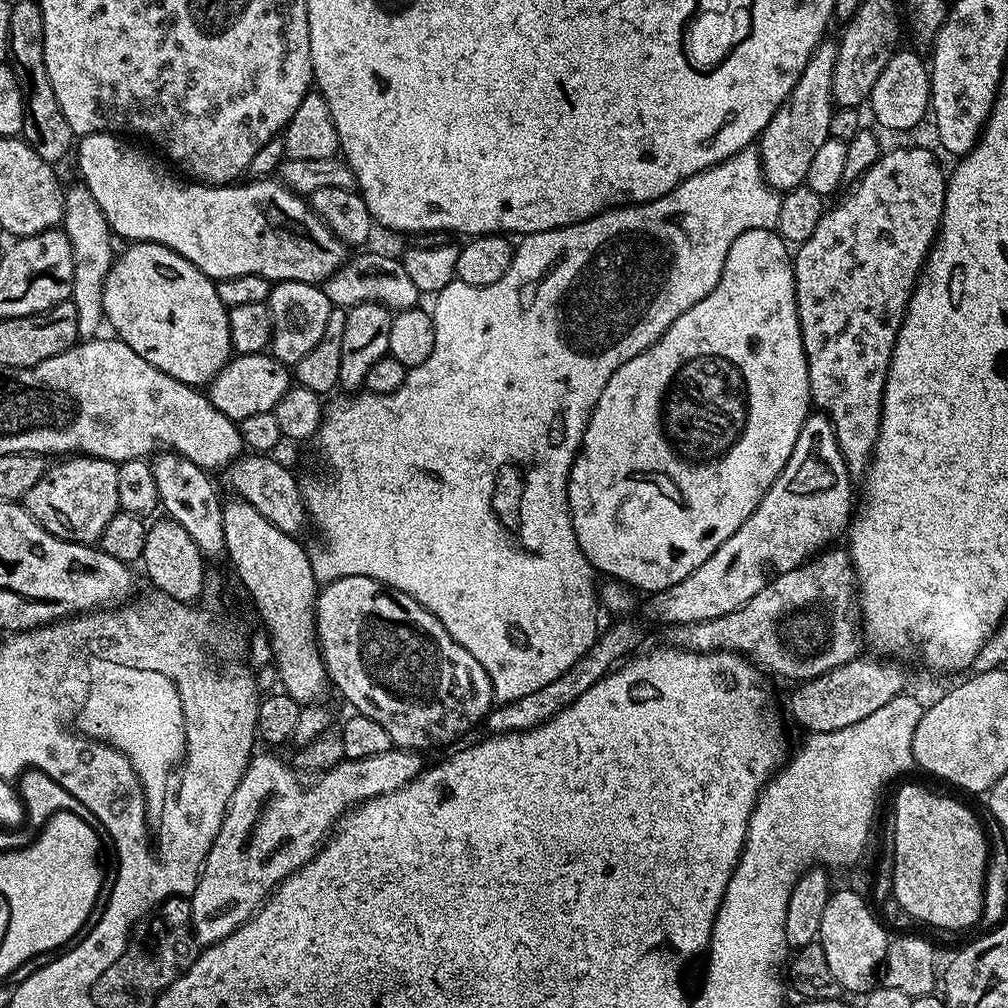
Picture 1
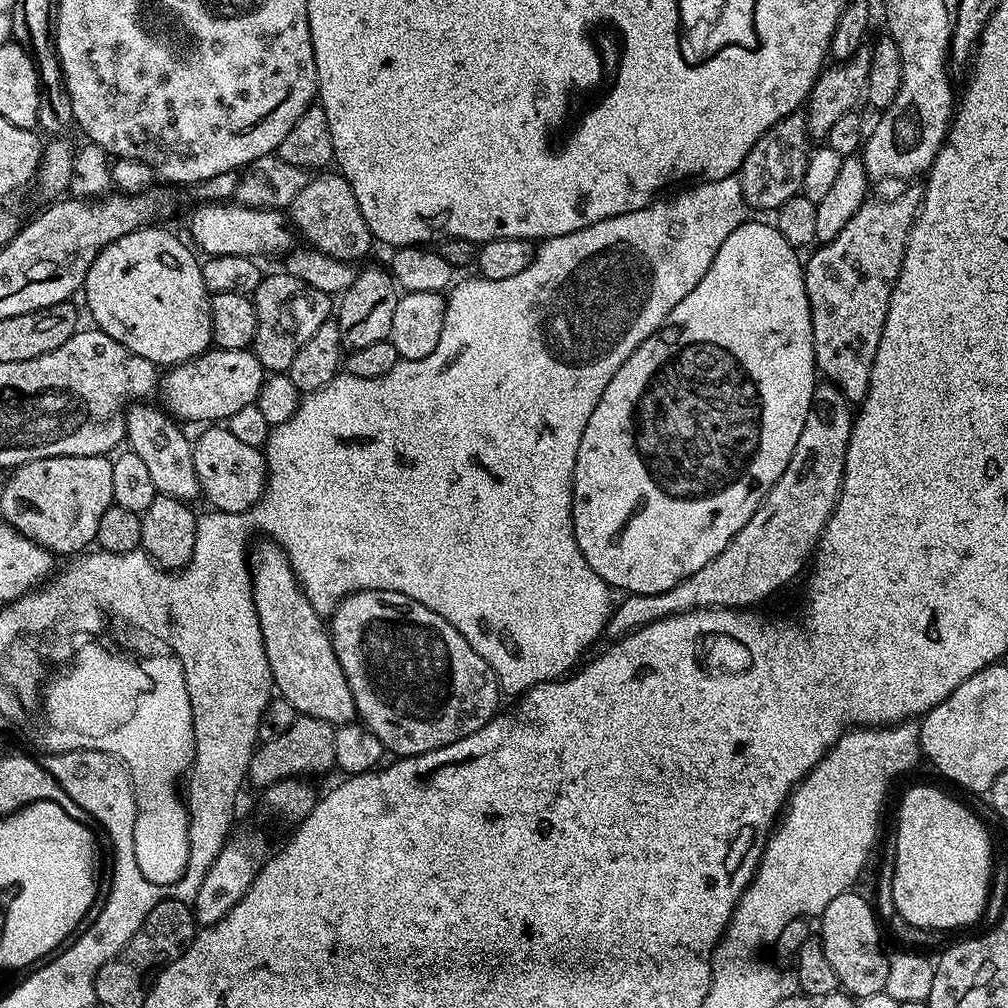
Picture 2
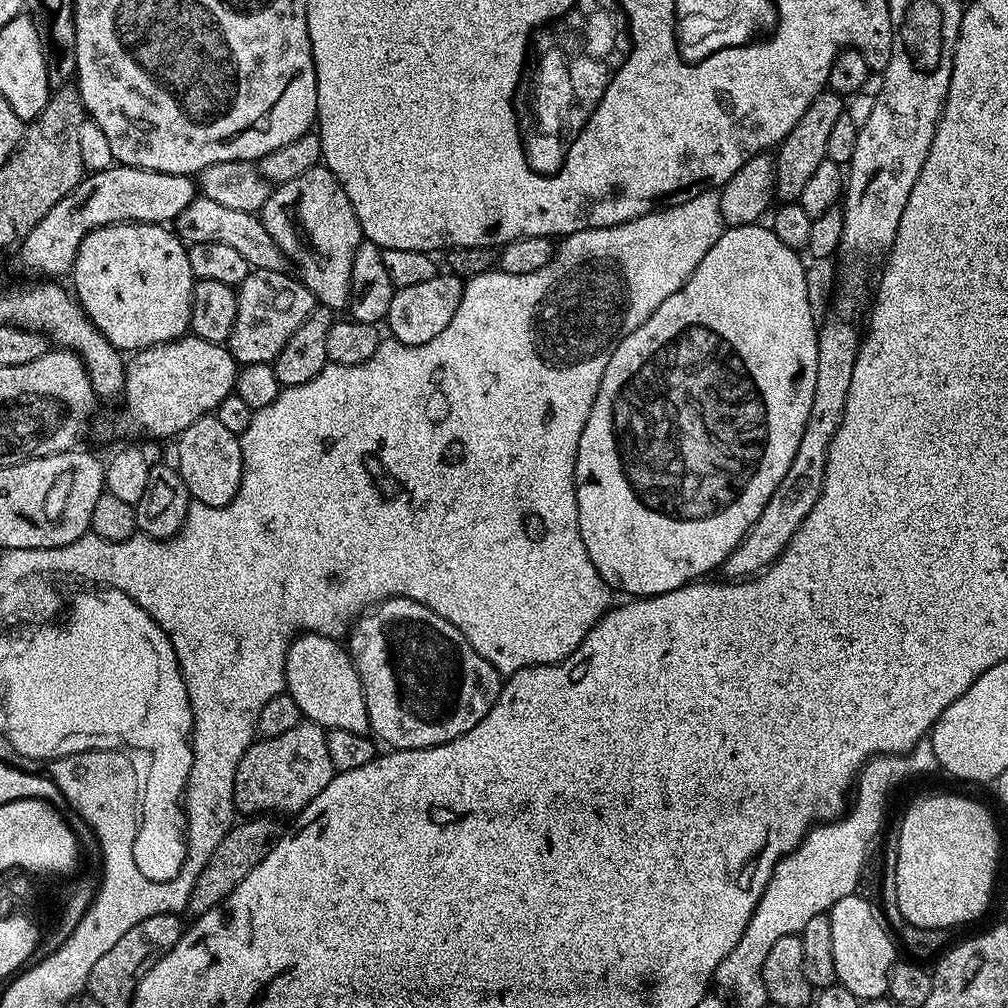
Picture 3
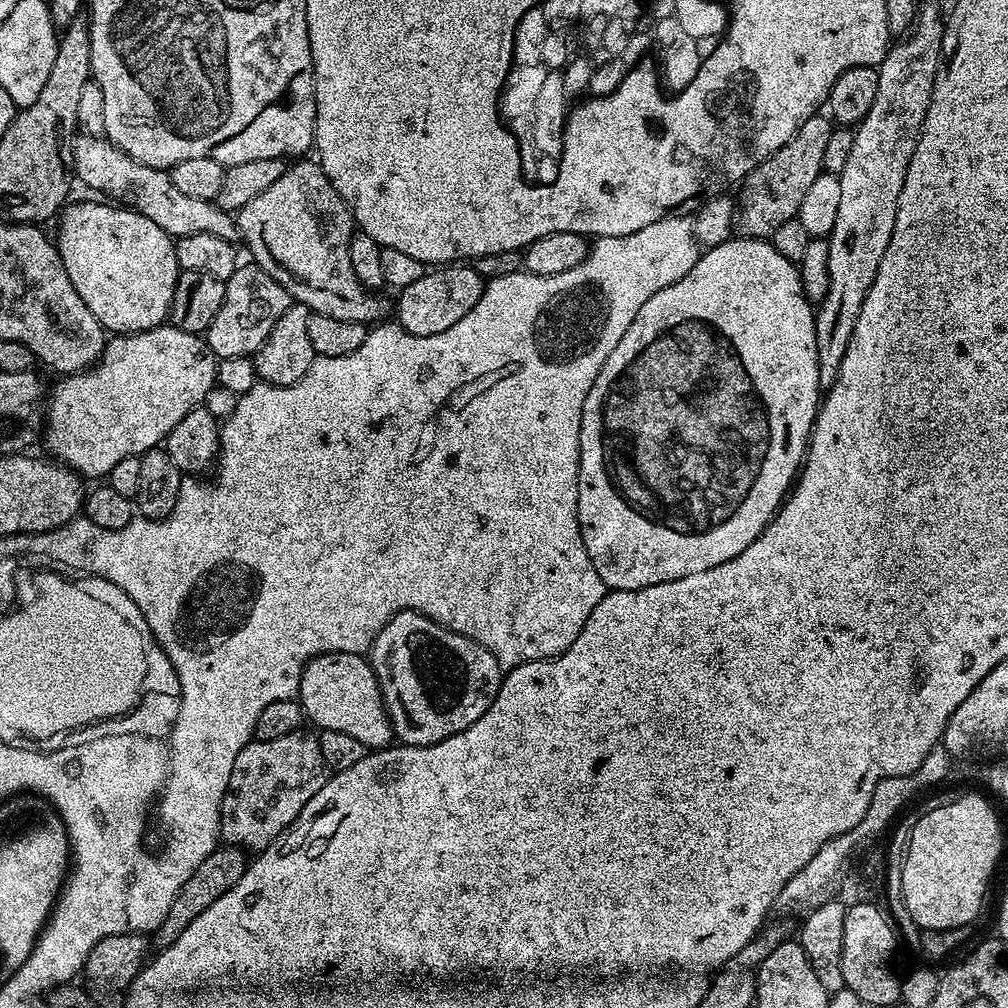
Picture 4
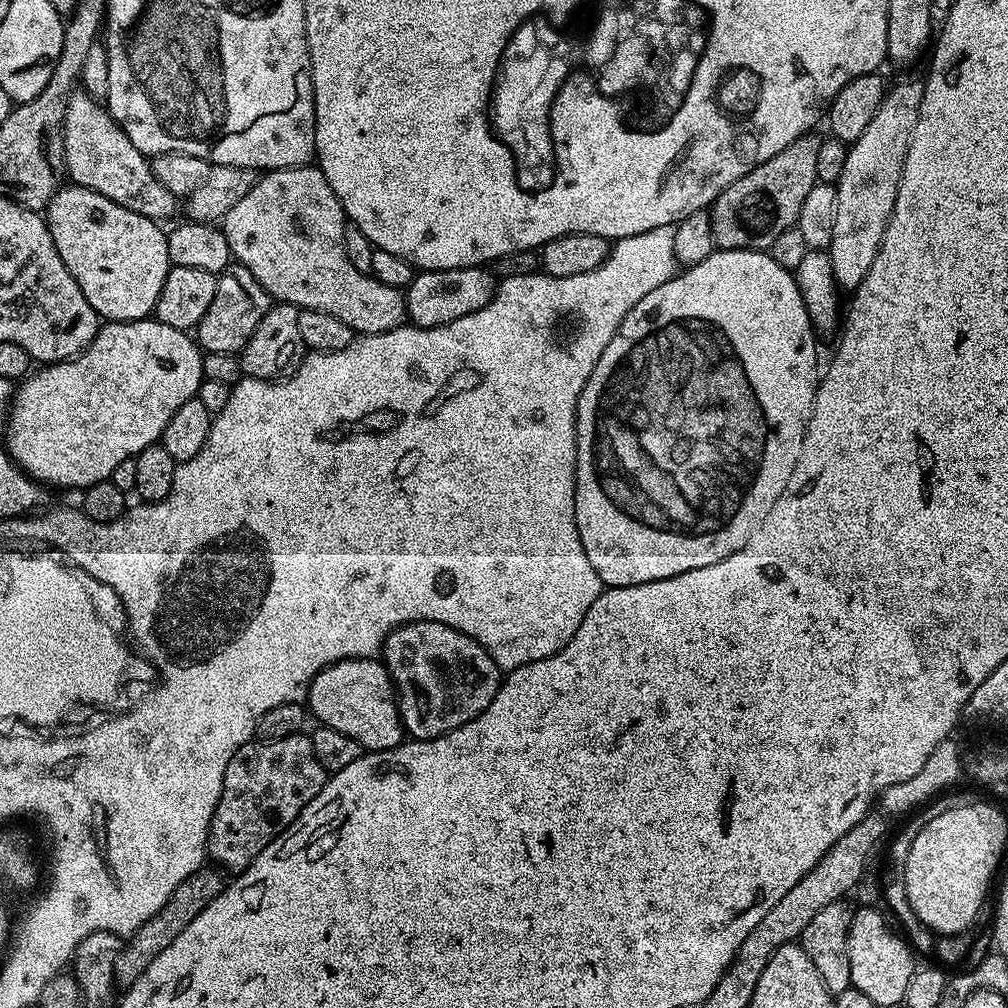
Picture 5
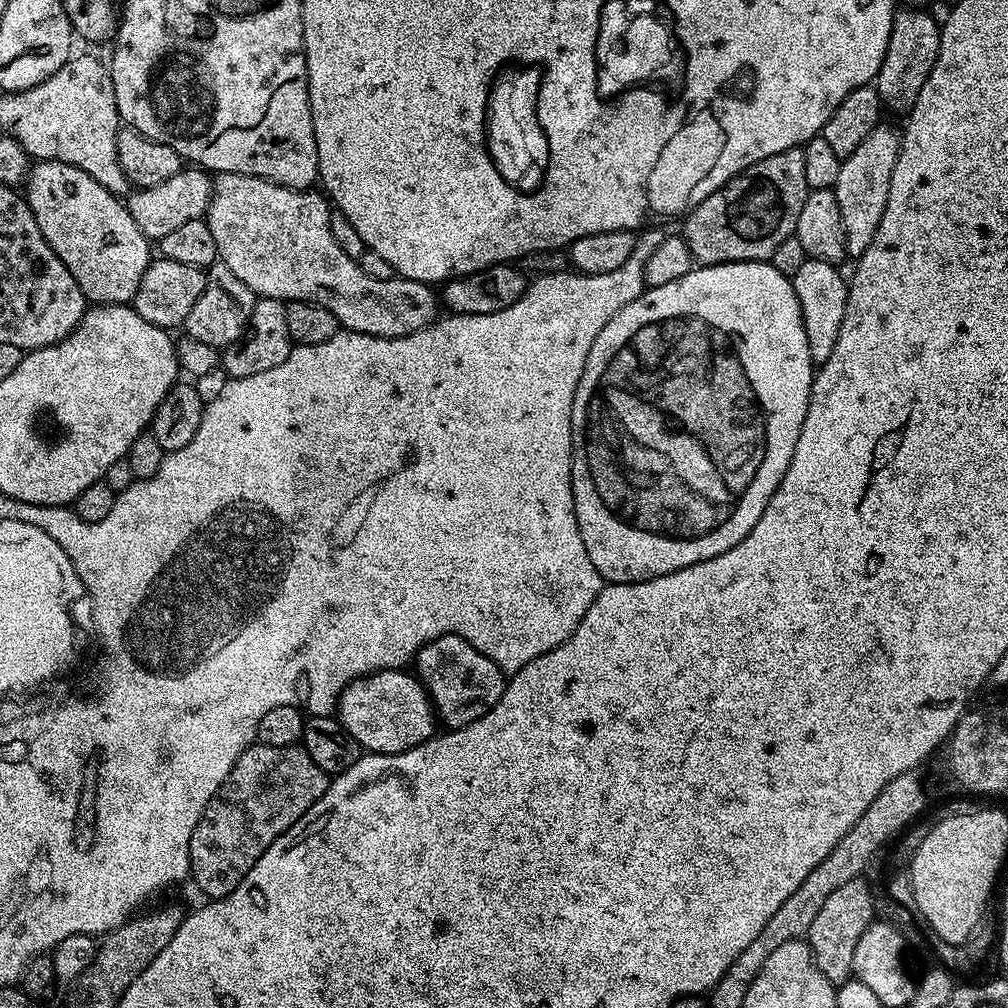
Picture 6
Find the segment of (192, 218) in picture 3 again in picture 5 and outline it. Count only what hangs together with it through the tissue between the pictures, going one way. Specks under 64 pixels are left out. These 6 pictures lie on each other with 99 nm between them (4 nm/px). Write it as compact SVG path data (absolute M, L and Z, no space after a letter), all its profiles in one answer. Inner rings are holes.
M84 90L73 91L64 106L62 128L68 131L64 136L64 164L68 167L68 176L72 179L69 181L73 185L94 190L110 198L110 202L126 210L134 210L134 214L149 216L157 222L163 221L163 216L176 204L175 197L153 178L152 169L144 153L136 149L130 138L126 138L118 121L109 114L107 107L99 99L93 98Z

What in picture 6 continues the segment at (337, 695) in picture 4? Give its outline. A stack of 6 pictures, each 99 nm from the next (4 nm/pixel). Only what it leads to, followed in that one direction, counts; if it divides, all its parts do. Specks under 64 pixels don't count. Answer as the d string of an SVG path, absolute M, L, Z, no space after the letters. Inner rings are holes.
M404 670L369 672L368 675L356 678L343 686L338 696L338 719L344 725L344 729L358 741L361 749L369 753L385 752L387 756L394 756L398 752L418 746L424 740L432 739L434 714L430 698L419 679L412 674L407 676L406 673Z

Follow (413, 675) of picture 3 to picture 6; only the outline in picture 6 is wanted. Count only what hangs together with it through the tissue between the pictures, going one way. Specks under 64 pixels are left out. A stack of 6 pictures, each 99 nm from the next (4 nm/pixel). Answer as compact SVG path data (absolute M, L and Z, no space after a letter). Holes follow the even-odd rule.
M443 634L435 636L423 645L414 657L415 675L424 685L430 697L435 715L448 723L449 729L482 718L500 700L506 683L505 673L486 654L482 654L470 642L460 636Z

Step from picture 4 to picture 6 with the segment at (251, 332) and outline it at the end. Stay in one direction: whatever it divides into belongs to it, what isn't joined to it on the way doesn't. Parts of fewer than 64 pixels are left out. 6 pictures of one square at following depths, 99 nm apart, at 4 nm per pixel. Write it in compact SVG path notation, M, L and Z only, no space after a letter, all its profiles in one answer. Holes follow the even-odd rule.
M215 263L206 272L206 290L202 290L202 298L194 302L194 310L184 319L182 328L187 336L198 342L206 342L206 346L214 346L223 350L240 336L248 328L250 314L257 302L257 295L230 270L230 266L222 263Z

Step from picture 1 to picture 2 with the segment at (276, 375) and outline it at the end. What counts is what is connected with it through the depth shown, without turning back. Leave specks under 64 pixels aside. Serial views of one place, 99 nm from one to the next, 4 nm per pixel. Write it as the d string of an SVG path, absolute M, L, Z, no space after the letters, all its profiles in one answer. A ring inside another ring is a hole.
M215 346L181 364L171 365L163 373L158 384L159 395L164 395L163 407L177 421L208 420L204 422L224 422L233 416L242 406L250 406L256 402L262 390L265 378L264 367L248 348L226 350Z

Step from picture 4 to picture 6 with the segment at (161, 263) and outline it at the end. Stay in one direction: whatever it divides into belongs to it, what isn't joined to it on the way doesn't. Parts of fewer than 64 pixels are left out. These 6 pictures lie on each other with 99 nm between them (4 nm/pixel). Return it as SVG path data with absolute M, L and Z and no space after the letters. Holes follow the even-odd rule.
M42 160L31 169L26 180L26 199L34 218L38 222L38 230L42 230L42 238L58 254L62 266L74 274L74 282L82 290L85 301L93 305L128 304L135 301L136 291L153 259L150 241L144 231L134 222L128 213L128 205L121 197L108 192L90 174L78 170L73 164L63 164L60 160Z

